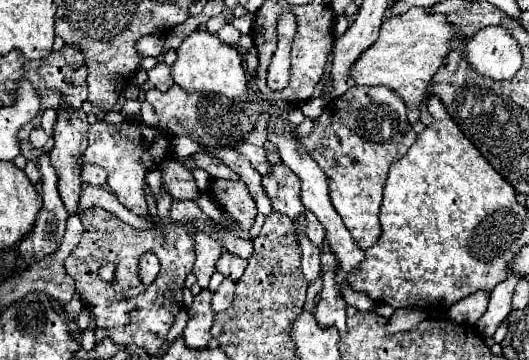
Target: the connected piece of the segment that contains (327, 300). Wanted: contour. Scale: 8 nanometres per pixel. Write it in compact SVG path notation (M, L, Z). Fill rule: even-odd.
M328 244L320 246L320 268L322 268L322 292L320 292L320 302L316 306L316 320L320 326L334 326L340 336L348 332L346 328L346 302L342 294L334 286L334 256L328 250Z

